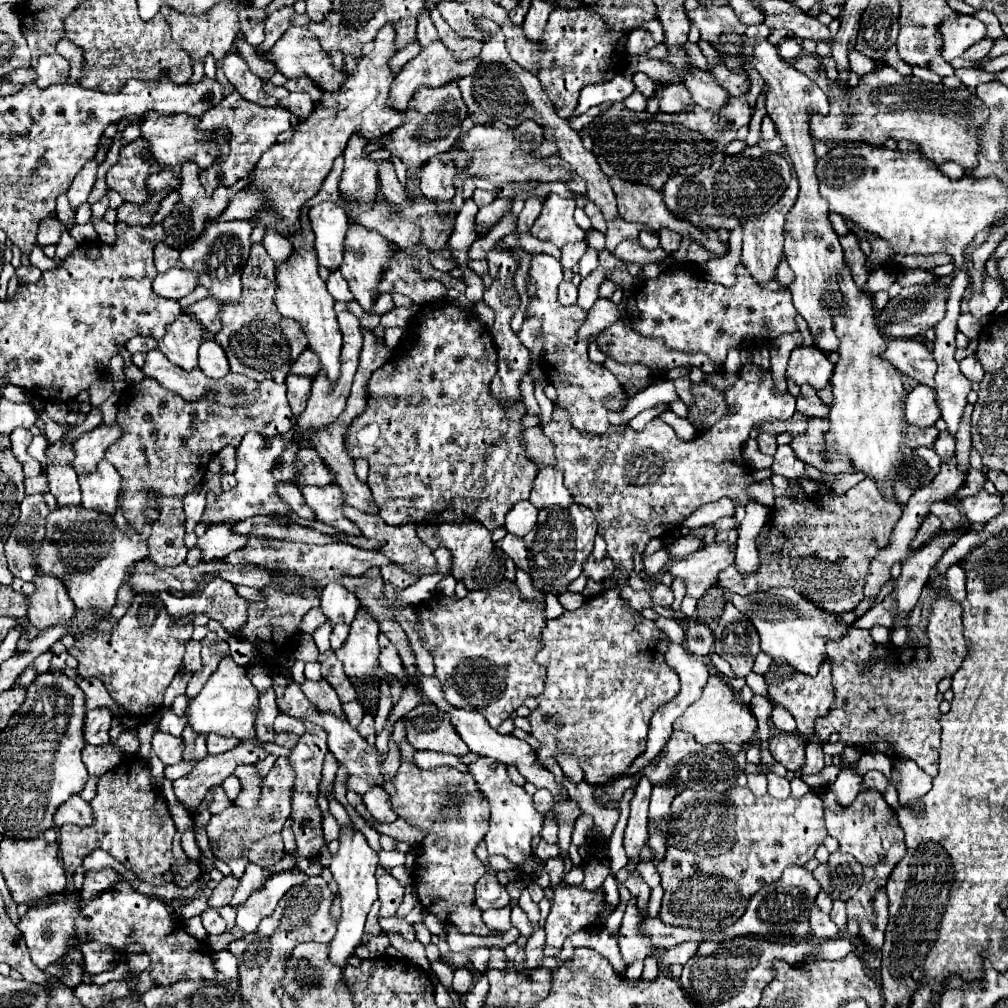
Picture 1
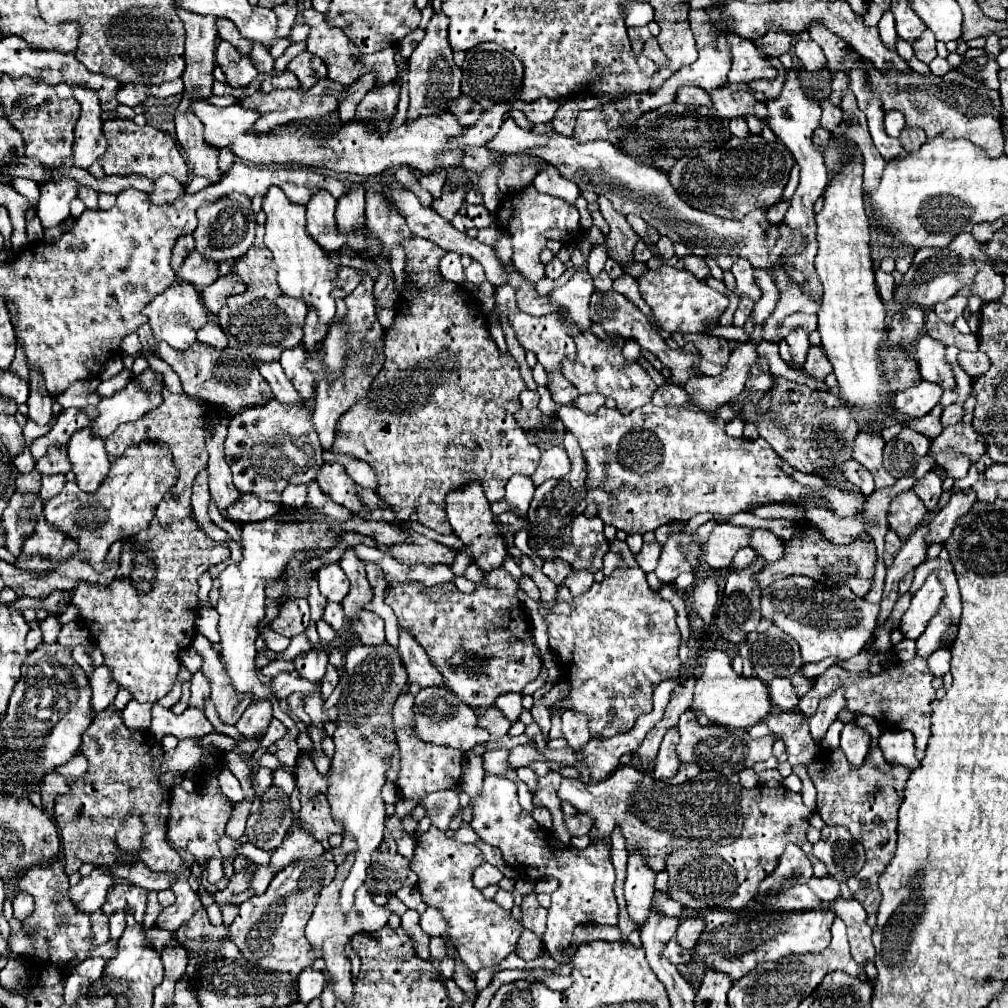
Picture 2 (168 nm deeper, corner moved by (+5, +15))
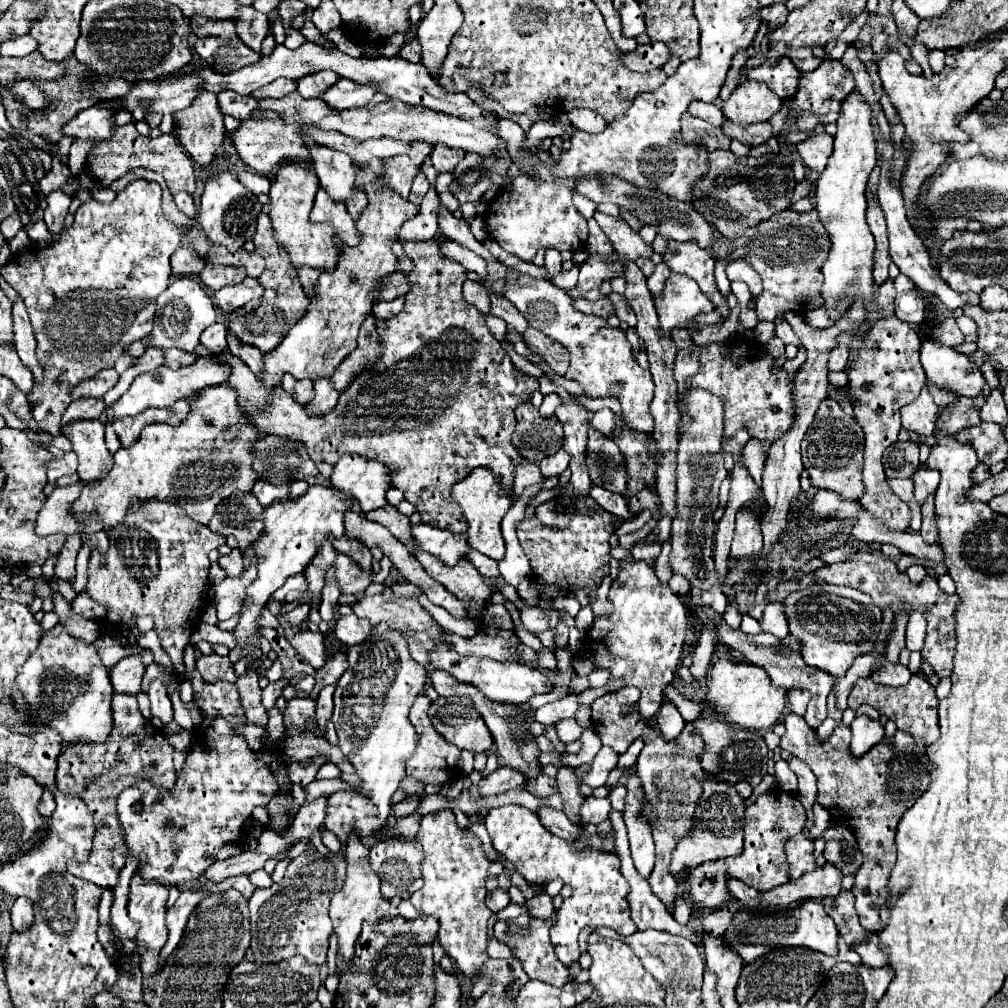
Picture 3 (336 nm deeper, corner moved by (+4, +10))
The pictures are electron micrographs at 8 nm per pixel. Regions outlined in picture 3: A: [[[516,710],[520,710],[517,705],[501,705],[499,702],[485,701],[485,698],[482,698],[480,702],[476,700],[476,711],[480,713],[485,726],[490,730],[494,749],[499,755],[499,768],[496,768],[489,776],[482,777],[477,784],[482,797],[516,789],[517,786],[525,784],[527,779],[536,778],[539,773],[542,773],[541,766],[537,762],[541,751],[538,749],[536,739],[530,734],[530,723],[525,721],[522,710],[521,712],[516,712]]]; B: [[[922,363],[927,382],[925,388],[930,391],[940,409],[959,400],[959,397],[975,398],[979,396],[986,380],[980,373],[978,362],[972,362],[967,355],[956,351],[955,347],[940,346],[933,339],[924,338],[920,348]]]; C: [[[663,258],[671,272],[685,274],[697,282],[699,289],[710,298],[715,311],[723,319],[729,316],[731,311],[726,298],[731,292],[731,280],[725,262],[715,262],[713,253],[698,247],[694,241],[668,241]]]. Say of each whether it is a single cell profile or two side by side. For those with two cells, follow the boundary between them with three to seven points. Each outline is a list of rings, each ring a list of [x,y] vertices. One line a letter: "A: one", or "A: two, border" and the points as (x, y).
A: two, border (499, 766), (516, 766), (525, 772), (527, 778)
B: two, border (927, 381), (943, 389), (958, 397)
C: two, border (715, 262), (714, 279), (718, 292), (725, 299)

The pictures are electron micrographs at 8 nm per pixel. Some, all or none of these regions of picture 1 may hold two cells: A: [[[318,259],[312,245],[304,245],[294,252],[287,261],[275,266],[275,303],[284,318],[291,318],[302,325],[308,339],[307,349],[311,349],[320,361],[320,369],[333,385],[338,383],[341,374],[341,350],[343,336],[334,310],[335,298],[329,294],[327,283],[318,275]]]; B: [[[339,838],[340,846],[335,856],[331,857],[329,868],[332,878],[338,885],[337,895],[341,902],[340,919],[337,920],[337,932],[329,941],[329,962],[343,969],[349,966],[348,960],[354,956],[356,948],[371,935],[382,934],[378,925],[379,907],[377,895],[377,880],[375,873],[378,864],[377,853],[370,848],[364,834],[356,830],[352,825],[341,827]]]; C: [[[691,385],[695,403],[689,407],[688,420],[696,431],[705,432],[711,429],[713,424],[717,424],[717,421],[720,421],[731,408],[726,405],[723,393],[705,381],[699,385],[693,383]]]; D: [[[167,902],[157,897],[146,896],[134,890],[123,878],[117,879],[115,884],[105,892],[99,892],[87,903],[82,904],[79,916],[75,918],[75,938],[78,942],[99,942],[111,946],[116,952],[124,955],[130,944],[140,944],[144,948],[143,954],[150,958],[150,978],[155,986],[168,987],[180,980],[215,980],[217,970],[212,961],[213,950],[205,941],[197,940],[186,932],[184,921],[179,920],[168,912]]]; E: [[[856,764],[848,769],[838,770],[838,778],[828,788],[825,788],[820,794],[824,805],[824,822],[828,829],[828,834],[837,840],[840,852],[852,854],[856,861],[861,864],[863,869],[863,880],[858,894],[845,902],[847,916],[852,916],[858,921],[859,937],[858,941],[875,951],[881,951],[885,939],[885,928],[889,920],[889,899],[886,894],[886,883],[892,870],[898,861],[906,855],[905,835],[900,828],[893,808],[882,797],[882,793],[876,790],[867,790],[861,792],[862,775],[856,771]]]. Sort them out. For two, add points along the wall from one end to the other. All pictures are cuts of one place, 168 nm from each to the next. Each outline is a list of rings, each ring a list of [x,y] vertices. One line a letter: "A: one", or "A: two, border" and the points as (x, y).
A: one
B: two, border (377, 904), (367, 913), (364, 922), (364, 934), (362, 936), (364, 940)
C: one
D: one
E: two, border (828, 787), (835, 800), (845, 806), (848, 806), (861, 792)

